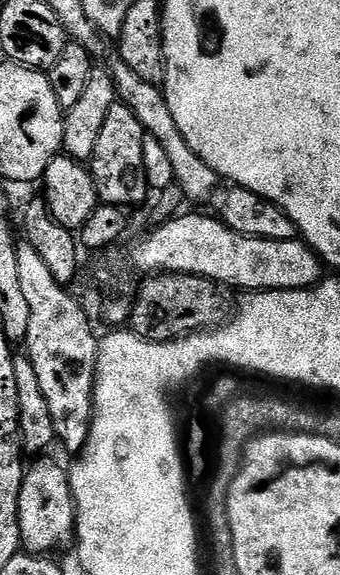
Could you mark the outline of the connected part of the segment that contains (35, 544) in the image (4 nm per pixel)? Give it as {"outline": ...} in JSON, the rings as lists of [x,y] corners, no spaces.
{"outline":[[[41,456],[32,467],[26,469],[25,479],[19,488],[19,532],[21,533],[22,547],[30,554],[48,555],[49,550],[57,550],[60,546],[65,546],[74,541],[79,530],[79,515],[77,512],[77,502],[73,499],[73,489],[69,483],[69,471],[63,465],[52,462],[51,459]]]}

